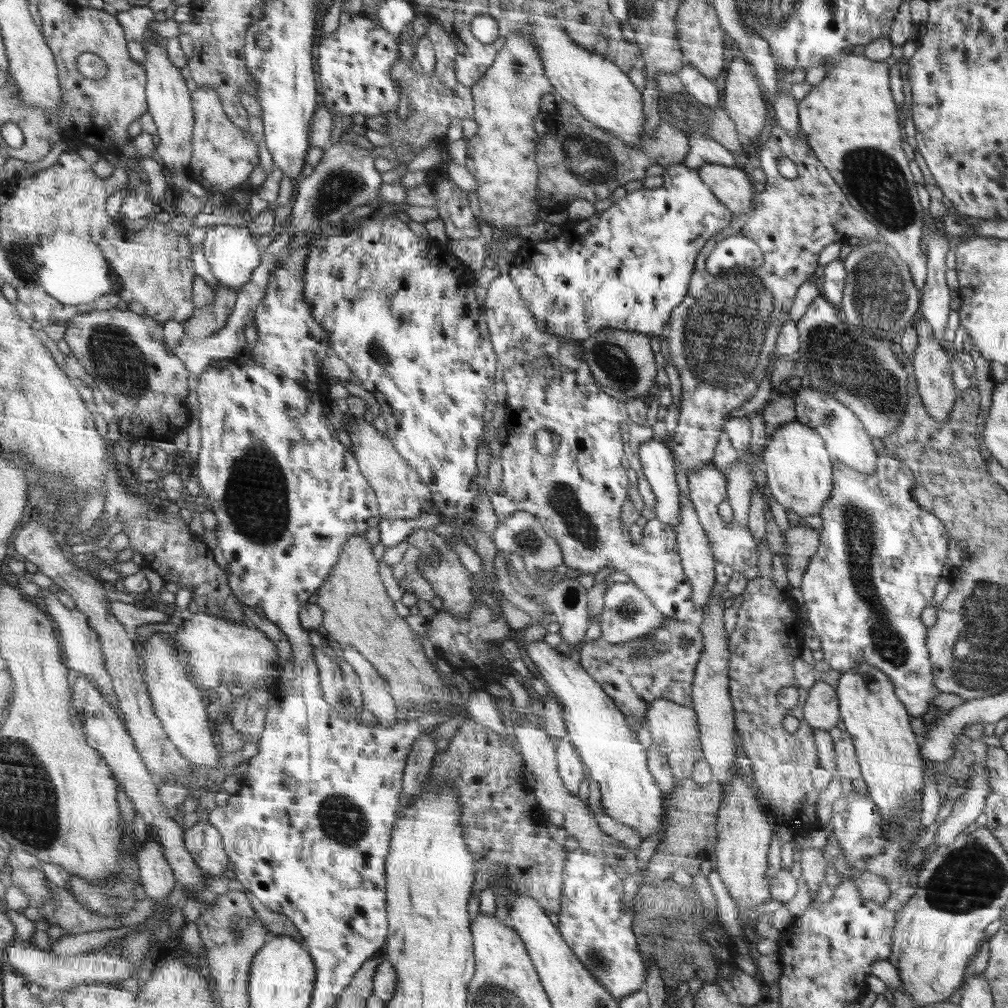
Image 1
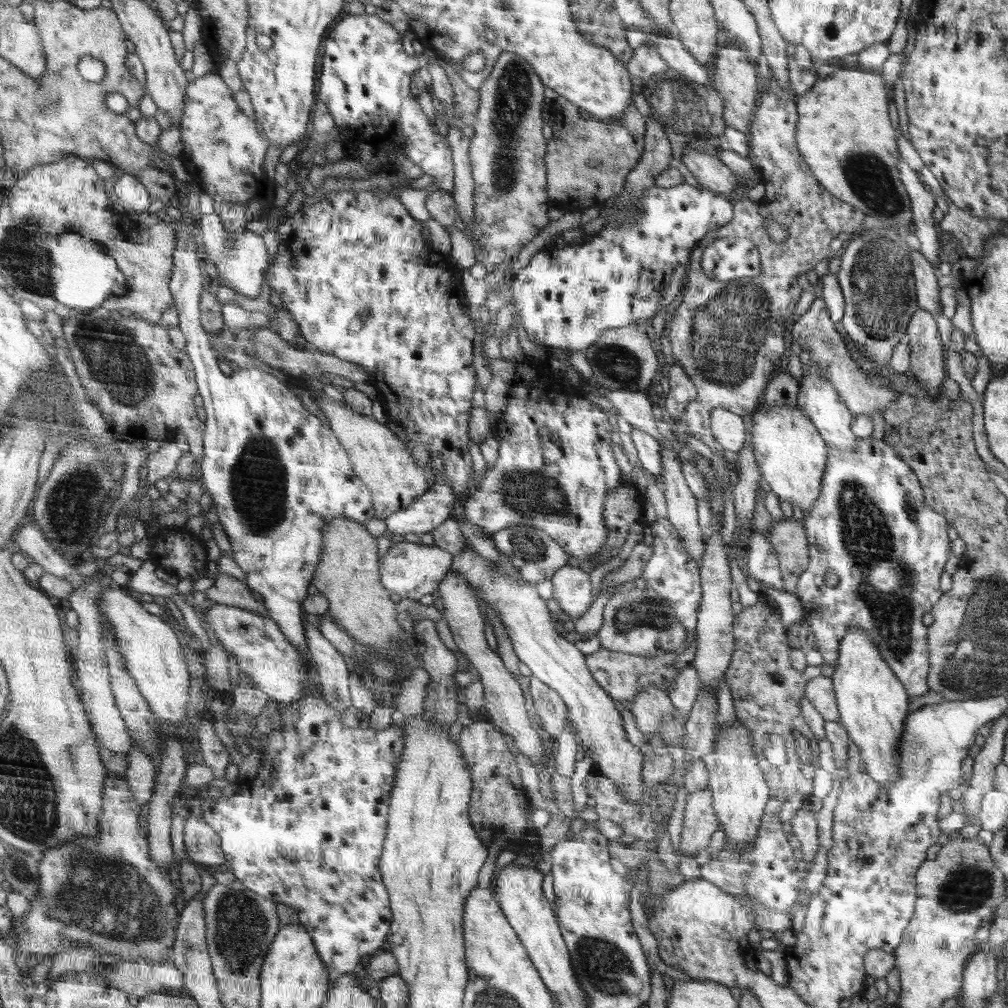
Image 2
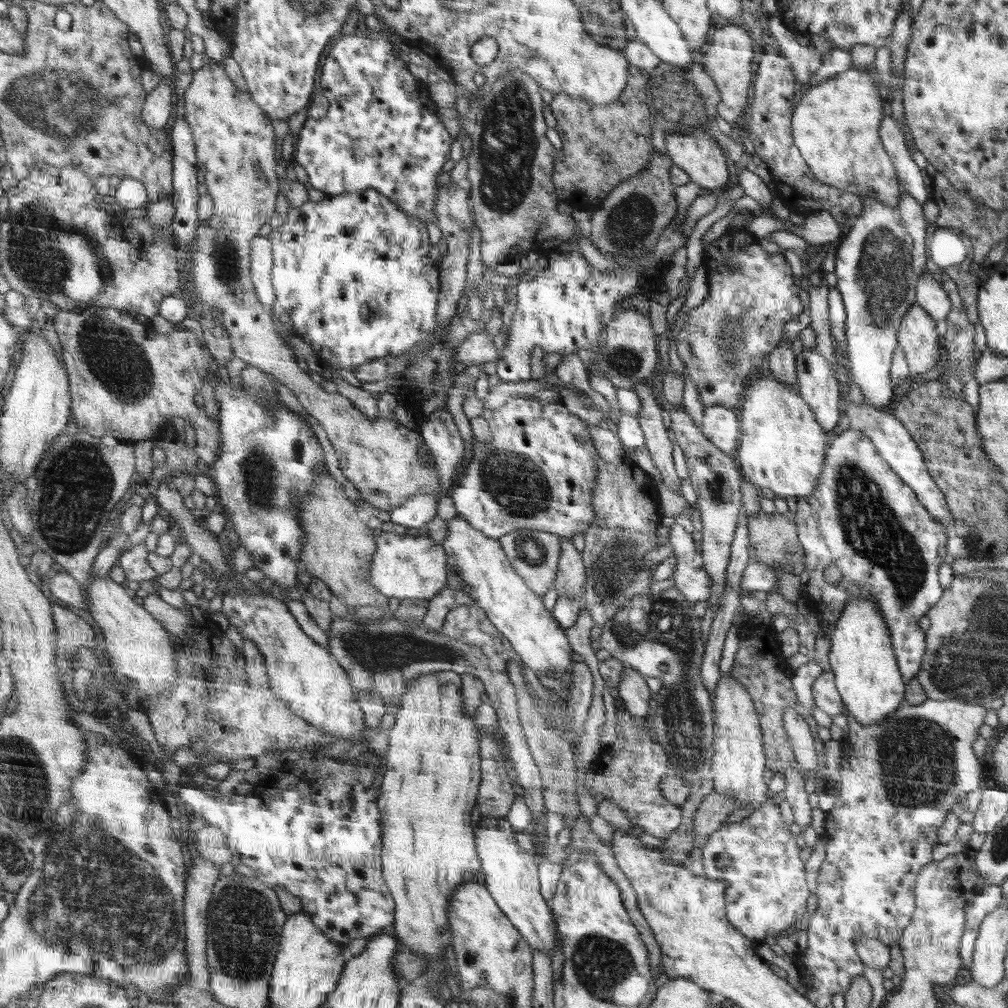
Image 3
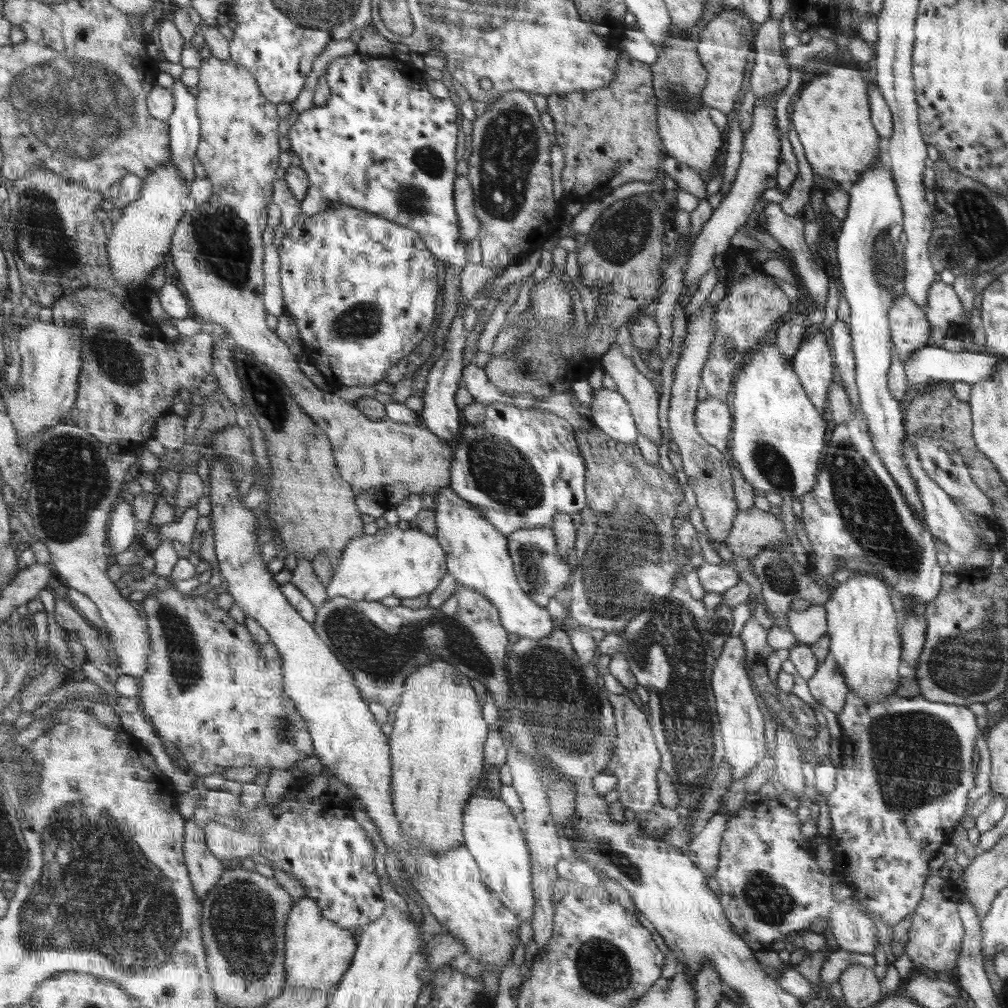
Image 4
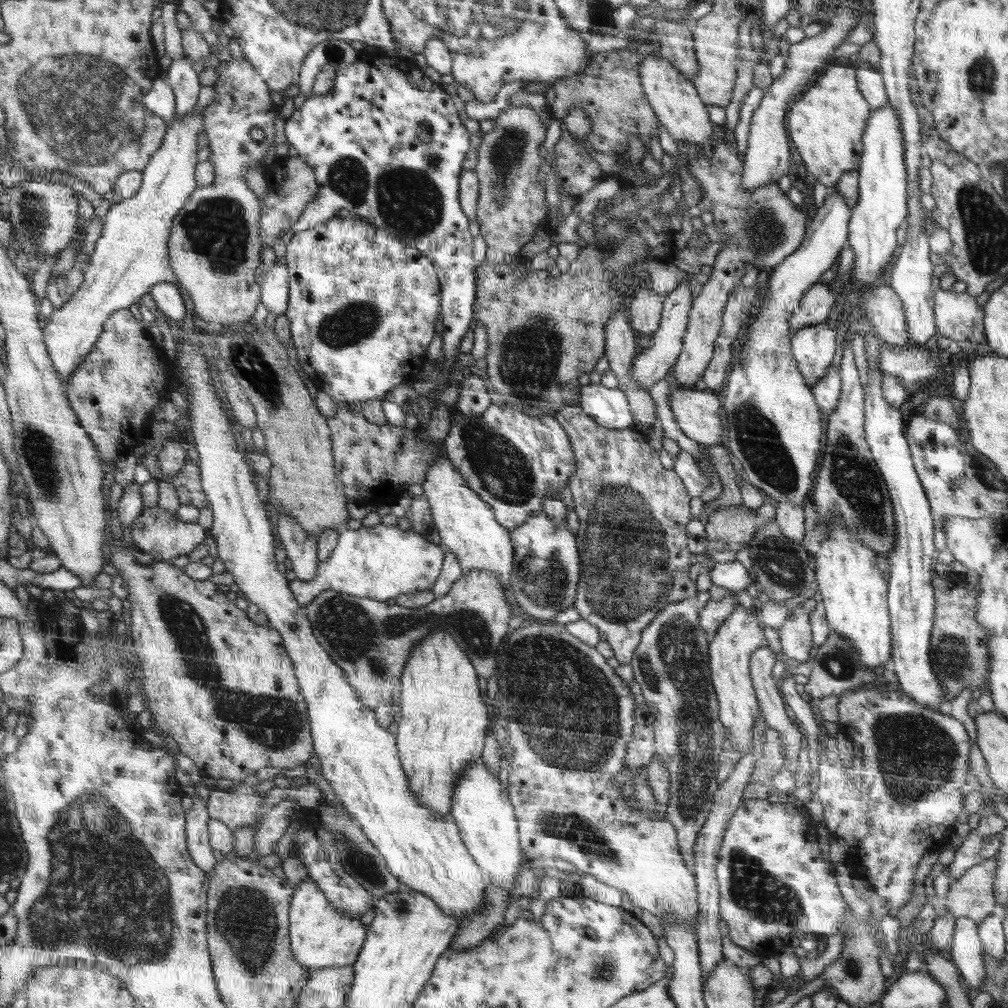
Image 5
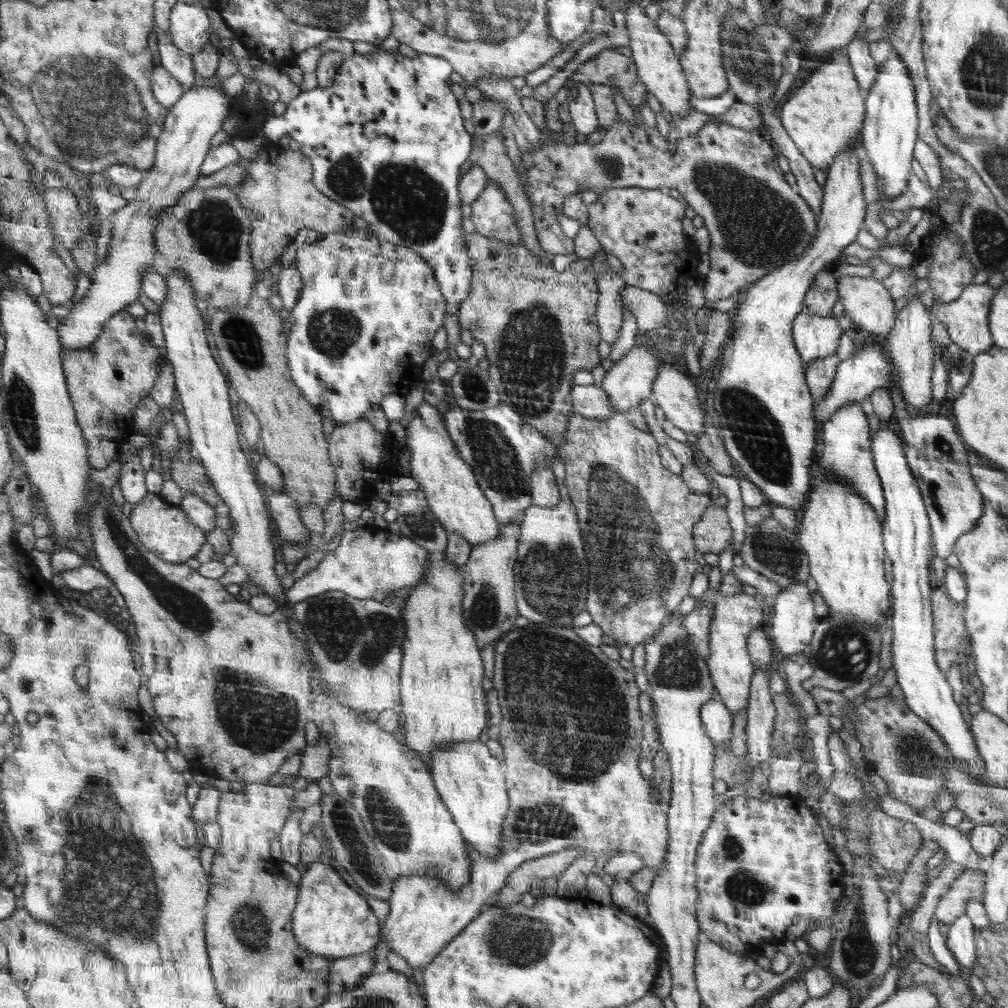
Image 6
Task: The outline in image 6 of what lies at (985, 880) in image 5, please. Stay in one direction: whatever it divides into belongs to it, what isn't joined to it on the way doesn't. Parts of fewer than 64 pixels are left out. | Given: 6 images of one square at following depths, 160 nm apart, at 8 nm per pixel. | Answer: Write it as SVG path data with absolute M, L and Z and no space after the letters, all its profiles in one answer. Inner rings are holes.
M966 869L937 902L933 916L937 922L949 925L960 914L965 914L968 900L982 900L985 894L985 876L981 870Z

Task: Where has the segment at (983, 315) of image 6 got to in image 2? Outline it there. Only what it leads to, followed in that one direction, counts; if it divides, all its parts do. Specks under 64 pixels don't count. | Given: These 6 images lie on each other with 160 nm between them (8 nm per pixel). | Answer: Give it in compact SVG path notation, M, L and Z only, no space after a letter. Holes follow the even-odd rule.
M910 249L910 254L913 275L916 277L917 304L921 310L940 315L943 308L939 296L941 288L938 286L934 269L919 251Z

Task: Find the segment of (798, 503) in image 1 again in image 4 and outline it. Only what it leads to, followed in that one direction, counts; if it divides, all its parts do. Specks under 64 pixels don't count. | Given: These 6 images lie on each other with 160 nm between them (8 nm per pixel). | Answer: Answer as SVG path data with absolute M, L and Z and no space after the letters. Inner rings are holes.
M776 343L752 353L742 372L738 373L733 393L730 454L744 478L760 493L776 492L784 501L802 502L804 494L812 491L816 484L826 422Z

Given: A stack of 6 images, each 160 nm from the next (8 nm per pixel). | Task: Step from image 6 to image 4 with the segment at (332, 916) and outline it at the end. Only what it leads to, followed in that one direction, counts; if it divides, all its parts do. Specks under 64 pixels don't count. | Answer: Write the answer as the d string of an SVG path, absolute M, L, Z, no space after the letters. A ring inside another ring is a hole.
M302 897L290 912L289 924L285 928L286 986L327 989L336 988L344 974L352 966L356 938L352 930L342 928L334 921L324 918L317 901Z

